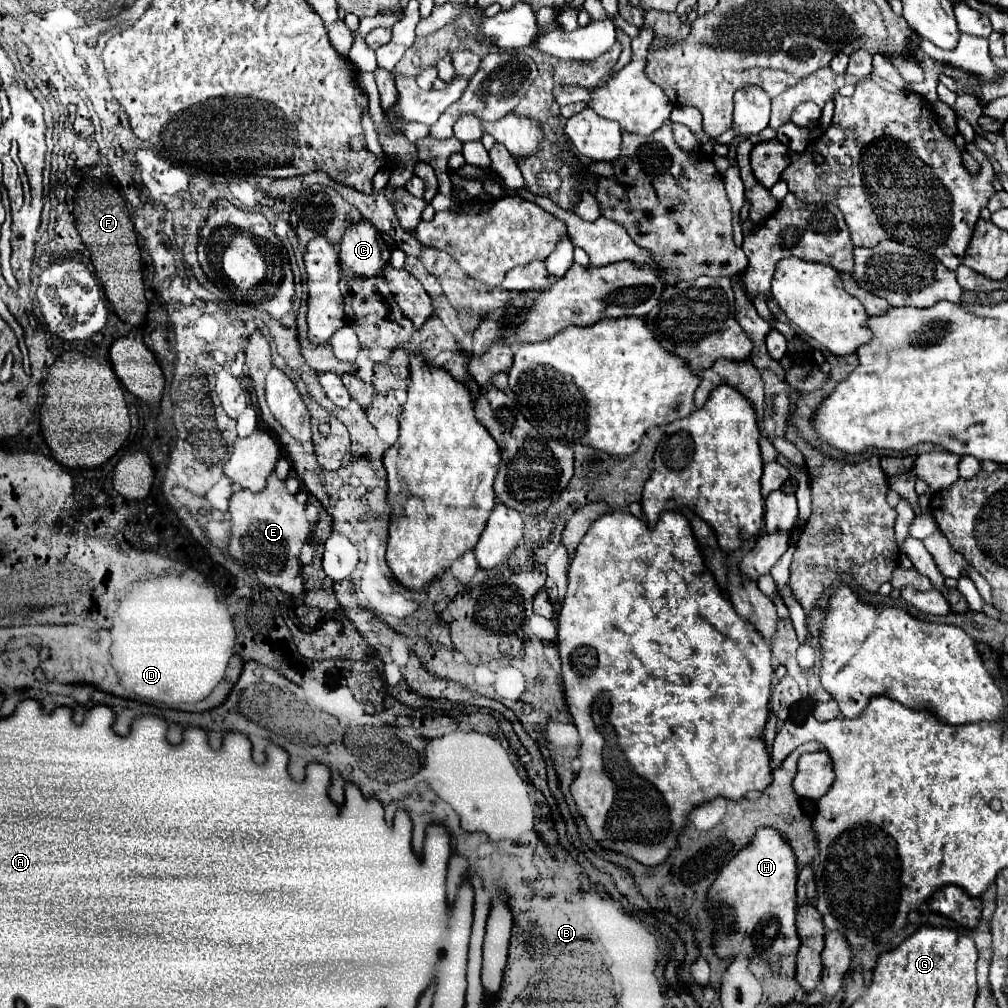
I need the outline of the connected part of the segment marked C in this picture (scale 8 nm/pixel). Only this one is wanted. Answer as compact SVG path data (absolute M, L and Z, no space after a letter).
M361 220L345 230L339 246L339 258L343 272L353 270L355 274L371 278L377 276L379 270L389 262L391 250L381 238L377 226Z

